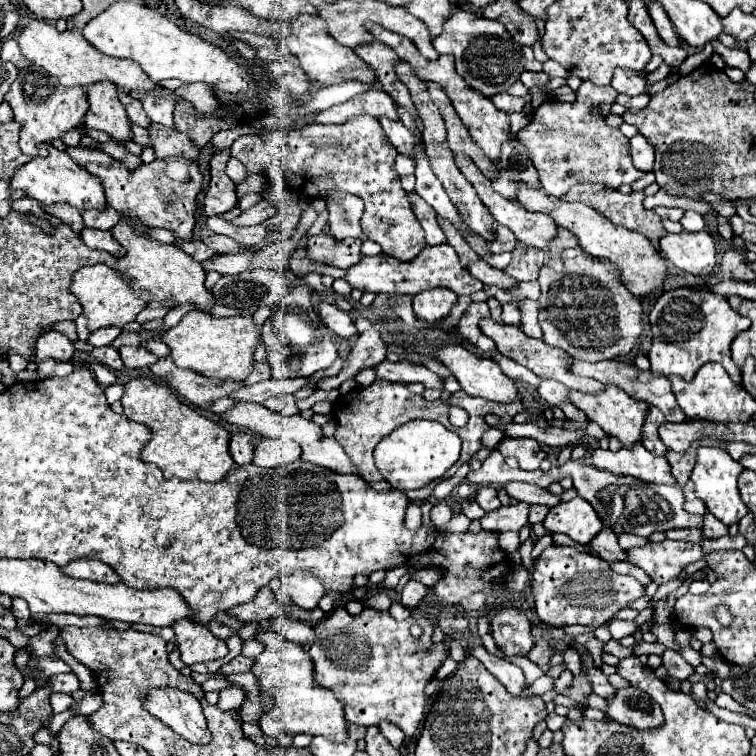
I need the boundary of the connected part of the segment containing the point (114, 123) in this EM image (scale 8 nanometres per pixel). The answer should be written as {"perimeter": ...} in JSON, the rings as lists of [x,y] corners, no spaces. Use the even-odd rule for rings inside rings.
{"perimeter":[[[98,81],[88,85],[88,101],[90,107],[84,115],[84,125],[92,129],[100,129],[120,141],[128,141],[130,121],[126,117],[124,105],[118,99],[118,85],[110,81]]]}

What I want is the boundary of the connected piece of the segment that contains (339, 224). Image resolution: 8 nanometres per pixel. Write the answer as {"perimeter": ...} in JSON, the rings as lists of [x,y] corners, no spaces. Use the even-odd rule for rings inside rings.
{"perimeter":[[[330,193],[324,197],[328,205],[328,231],[336,241],[348,237],[360,237],[360,219],[364,213],[364,201],[350,193]]]}

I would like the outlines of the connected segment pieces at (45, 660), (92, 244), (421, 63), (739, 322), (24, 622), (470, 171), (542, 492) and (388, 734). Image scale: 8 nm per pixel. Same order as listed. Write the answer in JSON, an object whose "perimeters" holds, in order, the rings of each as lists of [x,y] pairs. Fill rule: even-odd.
{"perimeters":[[[[38,657],[38,663],[40,663],[40,669],[42,671],[48,671],[48,675],[54,675],[54,673],[70,673],[70,665],[66,665],[64,661],[56,661],[56,659],[50,659],[50,657]]],[[[84,229],[82,239],[90,249],[100,249],[112,253],[116,259],[124,257],[124,247],[110,235],[110,231],[100,231],[100,229]]],[[[370,21],[366,23],[366,29],[368,29],[368,33],[372,33],[378,41],[382,41],[382,43],[388,45],[388,47],[392,47],[392,49],[398,53],[400,59],[408,61],[410,67],[412,67],[412,71],[414,71],[420,79],[440,83],[440,87],[444,89],[444,93],[446,93],[448,99],[452,101],[456,113],[460,115],[460,119],[462,119],[464,125],[468,127],[470,137],[474,139],[474,143],[480,147],[480,151],[482,151],[486,157],[492,159],[492,163],[496,163],[496,155],[500,153],[500,143],[502,143],[504,139],[510,139],[510,137],[512,137],[512,135],[510,135],[508,117],[506,117],[504,111],[498,111],[498,109],[492,105],[492,101],[490,101],[488,97],[480,95],[478,91],[472,91],[472,89],[460,79],[460,75],[456,75],[452,55],[440,55],[436,61],[428,61],[428,59],[424,59],[424,57],[420,55],[420,51],[416,51],[416,45],[412,45],[410,39],[406,39],[406,37],[402,37],[402,35],[396,35],[394,31],[388,31],[388,29],[384,29],[384,27],[376,25],[376,23],[370,23]]],[[[694,287],[666,291],[650,311],[650,331],[654,333],[650,347],[652,371],[662,375],[680,375],[684,381],[692,381],[704,363],[718,361],[738,383],[740,369],[730,357],[730,343],[748,327],[748,317],[736,315],[736,311],[728,307],[728,301],[720,299],[718,295]]],[[[20,598],[12,599],[12,615],[16,617],[18,627],[24,629],[24,627],[32,625],[32,621],[30,621],[30,609],[28,609],[28,605]]],[[[454,155],[454,163],[456,163],[456,167],[462,171],[462,175],[466,175],[466,179],[474,185],[478,197],[480,197],[482,203],[488,207],[488,211],[492,213],[492,217],[494,217],[496,223],[506,225],[506,227],[516,235],[518,241],[522,241],[522,243],[526,243],[526,245],[532,245],[532,247],[538,247],[538,249],[544,249],[544,251],[548,249],[546,245],[548,245],[548,241],[550,241],[552,237],[556,237],[556,229],[558,229],[558,227],[556,227],[556,223],[554,223],[546,213],[530,213],[530,211],[526,211],[524,207],[520,207],[516,201],[510,201],[510,199],[502,197],[500,193],[492,191],[490,181],[484,179],[484,175],[480,175],[478,167],[476,167],[476,165],[472,163],[472,159],[468,159],[466,155]]],[[[506,483],[504,491],[516,499],[516,501],[524,501],[524,503],[540,503],[546,507],[554,507],[560,503],[560,497],[550,495],[544,487],[538,485],[528,485],[528,483]]],[[[380,723],[378,729],[382,731],[382,735],[388,739],[388,743],[390,743],[392,747],[398,749],[398,747],[402,745],[402,741],[404,741],[404,733],[402,733],[396,725],[392,725],[392,723]]]]}

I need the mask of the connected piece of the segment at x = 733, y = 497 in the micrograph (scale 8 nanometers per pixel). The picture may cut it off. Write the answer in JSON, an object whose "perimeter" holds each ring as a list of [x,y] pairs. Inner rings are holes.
{"perimeter":[[[698,447],[696,453],[696,465],[692,471],[692,481],[696,485],[696,497],[702,499],[708,507],[708,511],[718,517],[722,523],[732,525],[732,523],[740,523],[740,519],[748,513],[748,507],[742,503],[736,481],[738,475],[742,473],[742,465],[738,461],[734,461],[726,449],[718,449],[718,447]]]}

